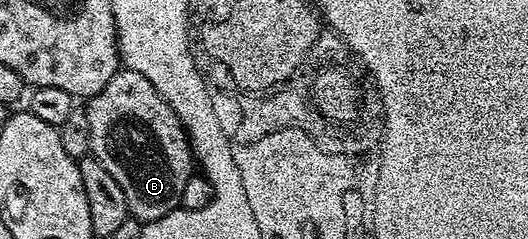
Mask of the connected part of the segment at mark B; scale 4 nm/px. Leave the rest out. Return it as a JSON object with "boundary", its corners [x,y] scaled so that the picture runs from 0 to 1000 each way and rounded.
{"boundary":[[[227,280],[223,301],[214,310],[214,326],[206,326],[206,343],[199,360],[199,377],[191,377],[182,402],[170,406],[161,435],[165,490],[169,494],[169,577],[172,582],[170,649],[184,661],[184,678],[191,678],[191,695],[199,695],[199,711],[206,711],[206,728],[214,728],[216,753],[229,778],[229,799],[237,808],[237,845],[241,849],[241,883],[254,916],[265,929],[295,921],[313,895],[320,895],[343,858],[343,795],[350,795],[350,762],[358,762],[358,745],[366,732],[366,640],[362,628],[362,590],[356,586],[352,552],[347,548],[347,515],[339,502],[339,481],[316,439],[313,410],[305,410],[305,393],[297,393],[297,377],[290,360],[290,343],[282,343],[282,326],[275,326],[275,310],[254,301],[250,285]]]}

